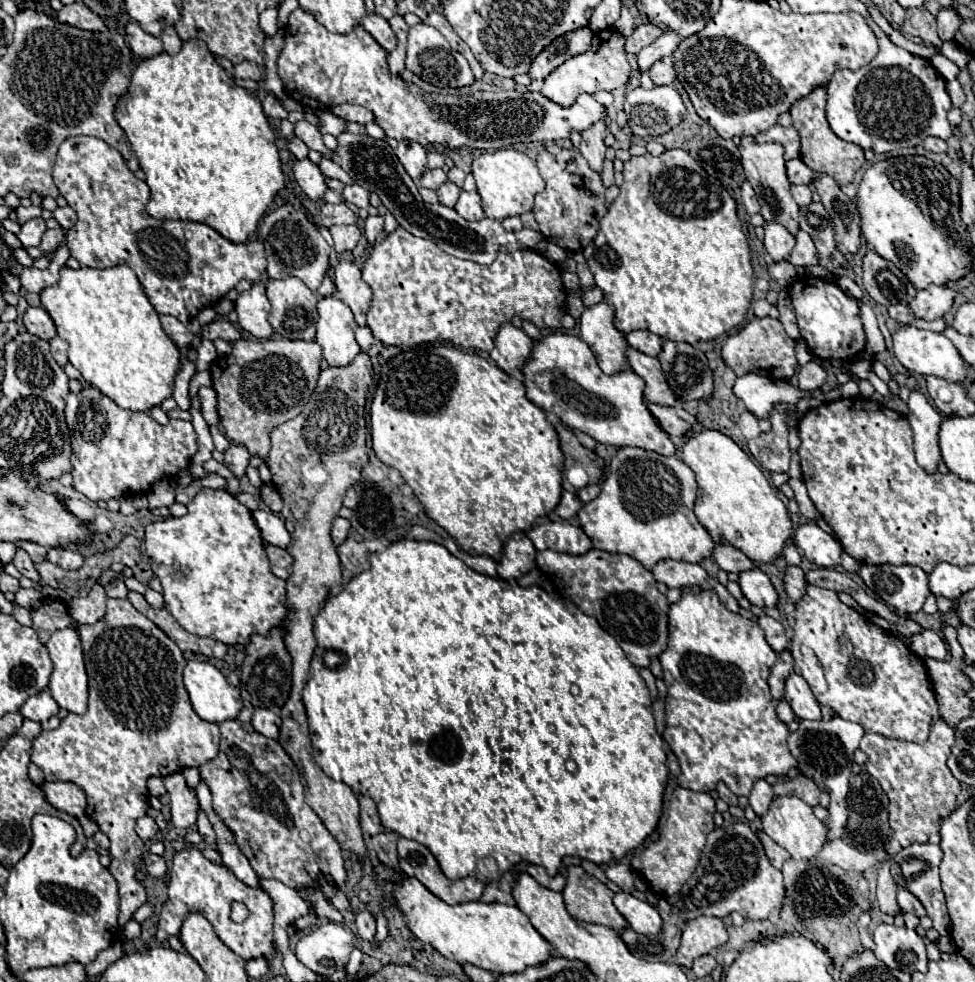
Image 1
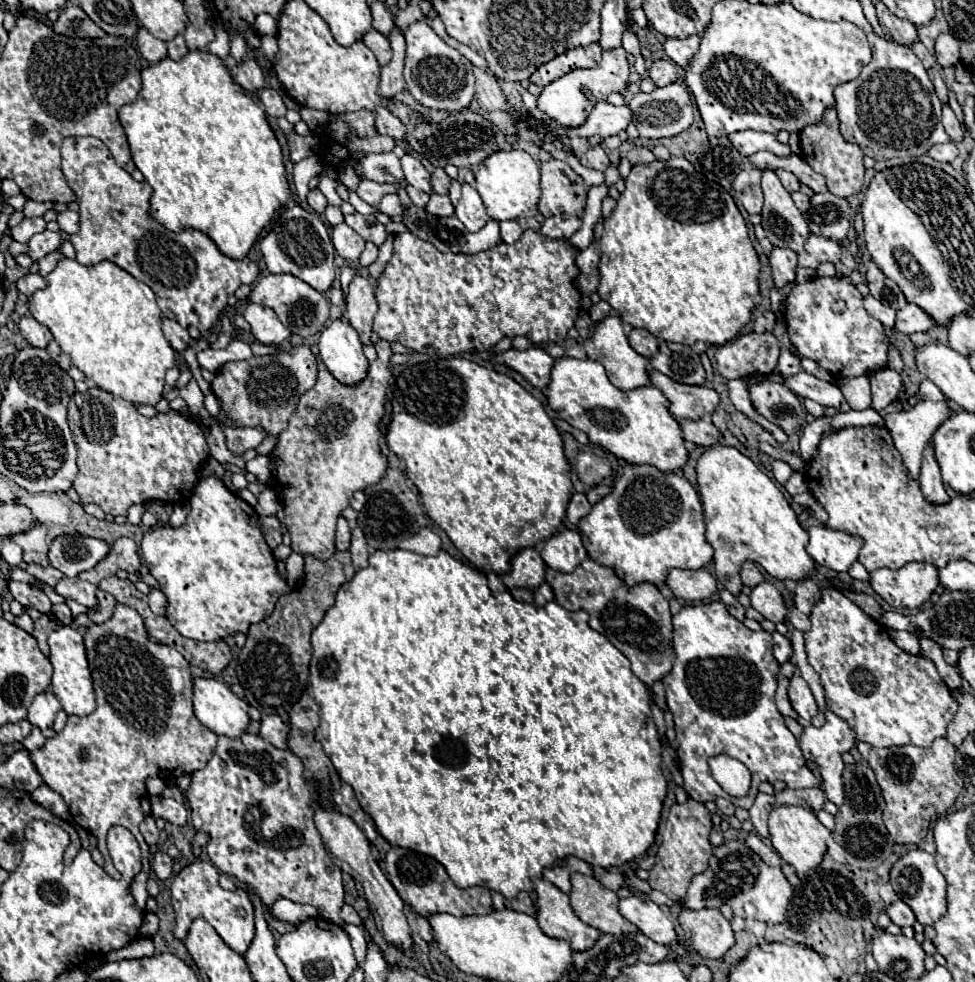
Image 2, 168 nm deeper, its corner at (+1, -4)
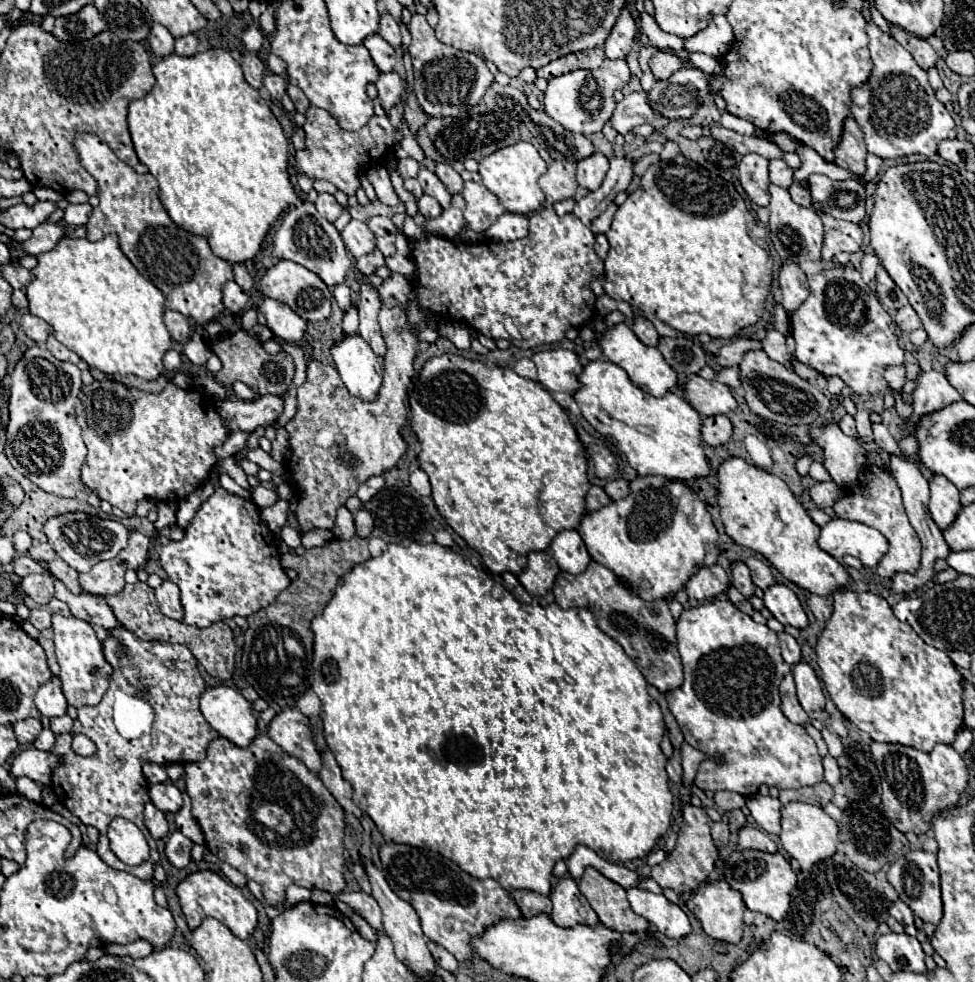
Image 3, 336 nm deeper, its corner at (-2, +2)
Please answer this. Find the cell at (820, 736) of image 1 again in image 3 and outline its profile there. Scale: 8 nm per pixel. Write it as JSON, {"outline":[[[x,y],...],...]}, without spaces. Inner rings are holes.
{"outline":[[[831,755],[823,757],[823,767],[825,767],[825,781],[829,785],[839,783],[839,765],[837,765],[837,761]]]}

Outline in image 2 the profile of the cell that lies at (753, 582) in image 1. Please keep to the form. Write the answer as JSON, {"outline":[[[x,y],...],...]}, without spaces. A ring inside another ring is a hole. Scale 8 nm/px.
{"outline":[[[762,581],[760,585],[752,587],[750,601],[752,601],[752,607],[754,607],[762,617],[766,617],[768,621],[780,623],[780,621],[786,619],[784,599],[782,599],[780,591],[778,591],[774,585]]]}

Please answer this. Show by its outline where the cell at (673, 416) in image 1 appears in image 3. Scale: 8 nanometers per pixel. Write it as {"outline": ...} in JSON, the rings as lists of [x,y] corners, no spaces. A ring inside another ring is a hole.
{"outline":[[[713,415],[713,417],[703,417],[703,441],[717,447],[725,445],[733,433],[733,425],[725,415]]]}

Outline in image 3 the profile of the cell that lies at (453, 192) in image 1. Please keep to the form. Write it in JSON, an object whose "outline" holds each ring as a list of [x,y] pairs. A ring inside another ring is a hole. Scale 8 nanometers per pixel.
{"outline":[[[421,195],[421,199],[417,199],[417,207],[419,207],[419,211],[421,211],[421,215],[425,217],[425,219],[435,219],[435,217],[439,217],[441,215],[441,207],[439,207],[439,203],[435,201],[435,199],[431,199],[429,195]]]}

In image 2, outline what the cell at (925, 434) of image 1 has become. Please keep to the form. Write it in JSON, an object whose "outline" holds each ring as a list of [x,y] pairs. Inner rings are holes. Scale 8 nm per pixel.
{"outline":[[[932,443],[926,445],[924,457],[922,457],[922,469],[920,469],[920,487],[924,497],[930,503],[946,503],[948,493],[944,491],[942,477],[940,477],[940,465],[932,453]]]}

